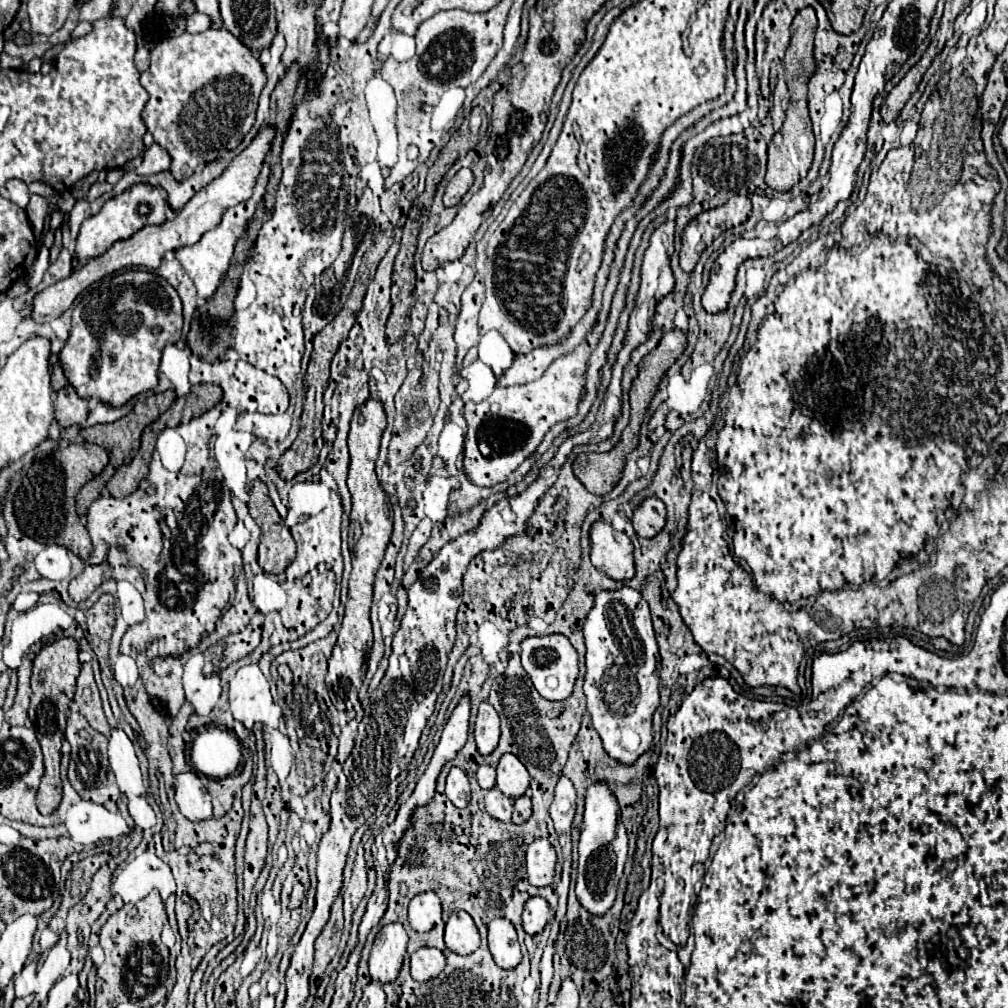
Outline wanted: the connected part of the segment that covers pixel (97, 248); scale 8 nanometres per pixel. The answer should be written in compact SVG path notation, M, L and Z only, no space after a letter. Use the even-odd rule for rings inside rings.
M140 182L140 184L134 184L130 190L122 192L120 196L112 196L110 200L106 200L102 210L96 216L86 218L82 228L80 228L80 234L76 238L76 258L78 258L78 262L84 262L90 256L104 254L104 250L108 250L108 246L112 246L112 242L130 238L132 234L136 234L146 224L164 222L166 220L164 212L166 212L166 206L168 206L166 198L168 198L168 194L164 194L164 188Z

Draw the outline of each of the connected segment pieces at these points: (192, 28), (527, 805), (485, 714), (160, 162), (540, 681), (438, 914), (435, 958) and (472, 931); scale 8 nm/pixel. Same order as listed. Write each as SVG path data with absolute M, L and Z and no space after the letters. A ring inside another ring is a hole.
M194 12L194 14L188 14L186 16L186 30L190 34L198 34L198 32L204 32L212 26L212 20L206 16L206 14L200 14L200 12Z
M520 796L514 802L514 814L512 814L512 822L514 824L522 824L532 816L532 800L528 796Z
M482 702L478 708L478 716L476 716L476 724L474 724L474 736L476 736L476 746L478 746L480 754L490 754L498 744L500 718L488 702Z
M152 144L150 148L146 148L146 152L142 156L142 164L136 168L136 174L148 176L148 174L154 174L154 172L168 170L170 162L172 162L172 158L168 158L168 152L162 146Z
M562 634L534 636L534 638L524 638L520 648L522 648L520 650L522 666L528 672L538 694L546 700L566 700L572 694L574 682L578 678L578 652L570 644L570 640Z
M424 892L410 900L408 922L416 932L428 932L442 922L442 900L436 892Z
M420 948L410 956L410 972L416 982L436 978L446 966L446 958L438 948Z
M466 912L452 914L450 920L446 922L444 942L448 950L462 954L462 956L476 952L480 946L480 934L472 916Z

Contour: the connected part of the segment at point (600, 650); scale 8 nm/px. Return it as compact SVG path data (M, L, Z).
M622 586L618 590L602 590L600 594L596 594L594 606L584 620L584 642L586 642L584 694L588 700L592 724L604 742L604 750L622 764L632 764L652 744L652 714L660 702L656 676L660 652L654 636L650 608L648 602L644 602L644 596L630 586Z

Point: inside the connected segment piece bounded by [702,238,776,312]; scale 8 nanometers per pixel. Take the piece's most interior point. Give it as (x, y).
(715, 298)

